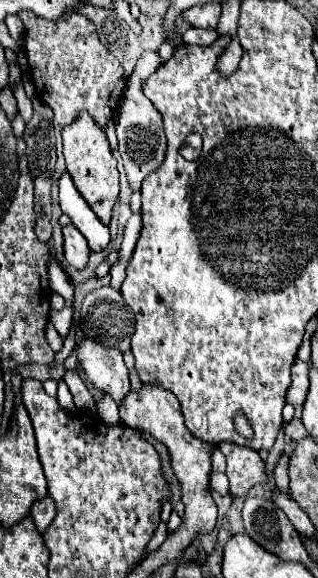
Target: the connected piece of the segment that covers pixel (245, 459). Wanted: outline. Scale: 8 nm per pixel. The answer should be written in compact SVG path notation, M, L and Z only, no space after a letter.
M224 442L218 448L222 450L222 454L226 456L226 462L228 462L226 476L230 480L230 496L234 500L246 498L248 490L254 484L266 482L264 462L262 462L262 458L258 458L256 450L250 450L250 448L232 444L232 442Z

